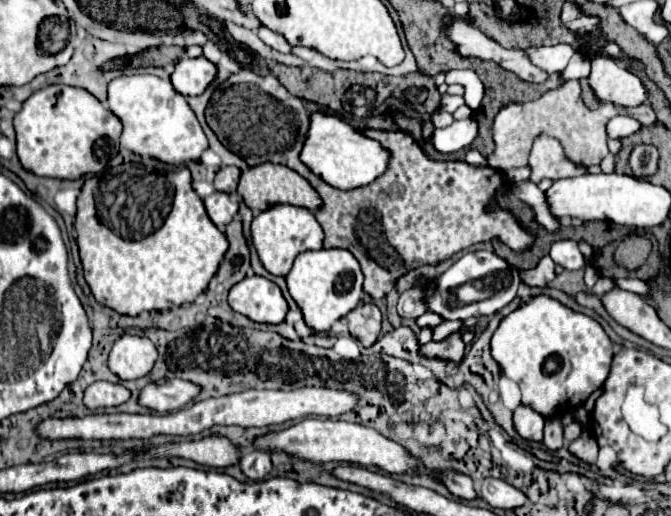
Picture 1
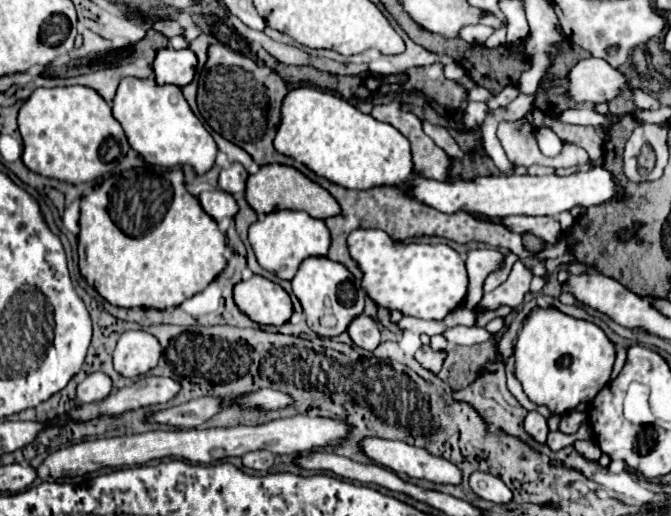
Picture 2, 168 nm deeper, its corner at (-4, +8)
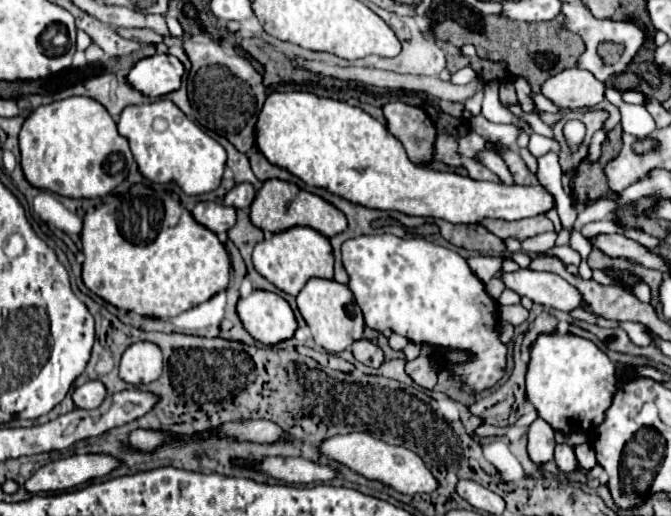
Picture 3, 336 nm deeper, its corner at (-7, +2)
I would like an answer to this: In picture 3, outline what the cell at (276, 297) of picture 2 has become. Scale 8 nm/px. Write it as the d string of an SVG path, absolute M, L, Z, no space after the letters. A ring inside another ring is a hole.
M255 290L249 298L237 302L237 314L243 328L267 346L293 338L297 330L297 320L291 306L273 292Z

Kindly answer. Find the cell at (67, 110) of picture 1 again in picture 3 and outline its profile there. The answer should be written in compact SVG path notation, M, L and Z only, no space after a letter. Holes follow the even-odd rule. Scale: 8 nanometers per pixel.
M83 96L39 106L21 128L19 148L27 182L67 198L107 196L127 178L127 168L133 162L129 142L117 132L115 120L99 102Z

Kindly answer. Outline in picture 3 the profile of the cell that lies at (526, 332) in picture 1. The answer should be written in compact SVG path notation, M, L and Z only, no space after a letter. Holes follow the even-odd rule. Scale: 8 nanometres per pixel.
M543 334L531 348L527 370L527 400L539 416L563 434L589 434L605 418L617 386L617 368L591 340L573 334Z

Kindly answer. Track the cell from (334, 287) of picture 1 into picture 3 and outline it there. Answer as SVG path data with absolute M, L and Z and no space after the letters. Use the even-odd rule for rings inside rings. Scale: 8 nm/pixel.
M313 278L305 284L305 288L297 296L297 308L311 328L313 340L317 346L325 348L327 352L343 352L347 346L351 346L355 340L363 336L363 314L351 294L351 290L345 284L339 284L335 280L321 280Z

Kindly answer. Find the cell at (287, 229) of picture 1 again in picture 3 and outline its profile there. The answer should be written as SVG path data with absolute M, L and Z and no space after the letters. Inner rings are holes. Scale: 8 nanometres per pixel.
M295 226L279 234L267 234L265 240L253 250L253 264L263 278L291 296L297 296L311 278L333 280L333 252L329 238L305 226Z

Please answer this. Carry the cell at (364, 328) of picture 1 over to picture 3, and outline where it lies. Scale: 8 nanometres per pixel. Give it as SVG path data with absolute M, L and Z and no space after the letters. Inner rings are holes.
M357 340L353 344L353 356L357 362L367 364L371 368L379 368L383 364L383 352L377 344L369 342L369 340Z

